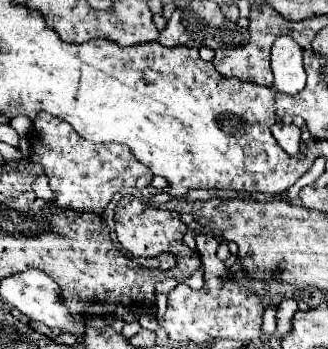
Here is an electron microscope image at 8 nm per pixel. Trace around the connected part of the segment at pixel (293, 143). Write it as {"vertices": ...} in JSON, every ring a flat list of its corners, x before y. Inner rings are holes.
{"vertices":[[275,123,271,127,271,133,273,137,277,139,277,143,283,147,283,151,291,157,295,157,299,153,299,137,301,137,301,131,297,125,293,123]]}

